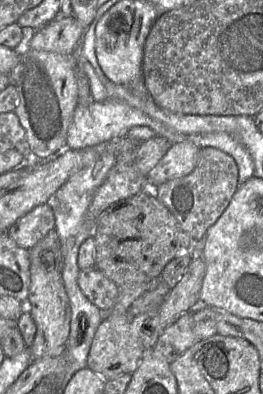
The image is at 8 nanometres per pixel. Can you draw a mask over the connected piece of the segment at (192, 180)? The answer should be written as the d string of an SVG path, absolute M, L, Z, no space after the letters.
M201 147L191 173L162 183L151 191L168 209L183 231L196 242L203 240L208 228L225 211L239 186L238 168L234 159L217 148Z

